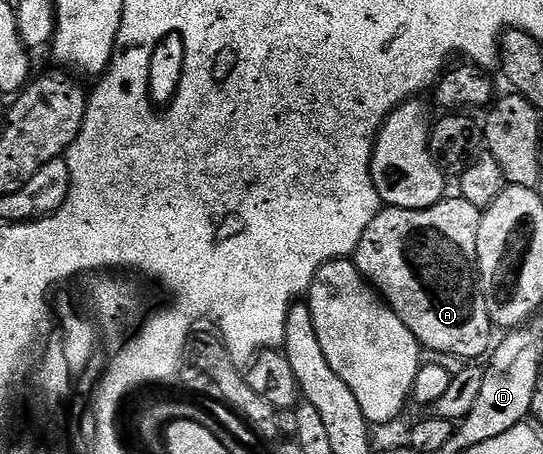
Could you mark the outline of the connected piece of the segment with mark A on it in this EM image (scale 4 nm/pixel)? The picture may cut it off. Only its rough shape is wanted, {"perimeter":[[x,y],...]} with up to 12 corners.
{"perimeter":[[383,207],[352,257],[425,351],[492,348],[483,209]]}

